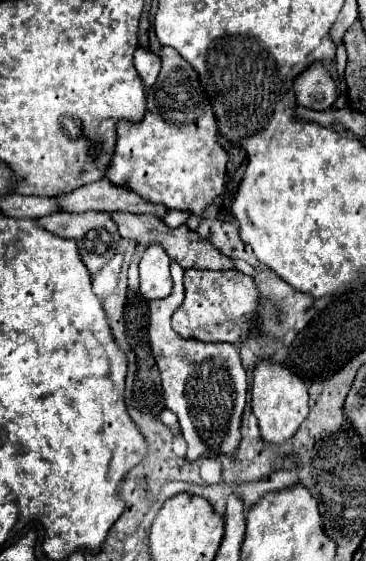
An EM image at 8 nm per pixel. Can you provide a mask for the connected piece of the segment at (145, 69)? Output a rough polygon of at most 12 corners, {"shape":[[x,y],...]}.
{"shape":[[139,47],[135,69],[145,91],[157,81],[161,57]]}

